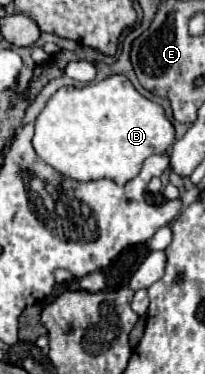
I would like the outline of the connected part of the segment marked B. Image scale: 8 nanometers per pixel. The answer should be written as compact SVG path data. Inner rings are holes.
M109 76L101 82L75 88L65 86L59 88L41 114L35 120L35 134L33 134L33 148L37 156L53 166L63 176L77 180L77 182L89 182L89 180L101 180L111 178L117 184L125 184L131 178L135 178L141 170L141 164L145 158L153 154L163 154L173 144L175 130L171 122L165 118L163 108L145 96L141 96L133 84L125 76Z

